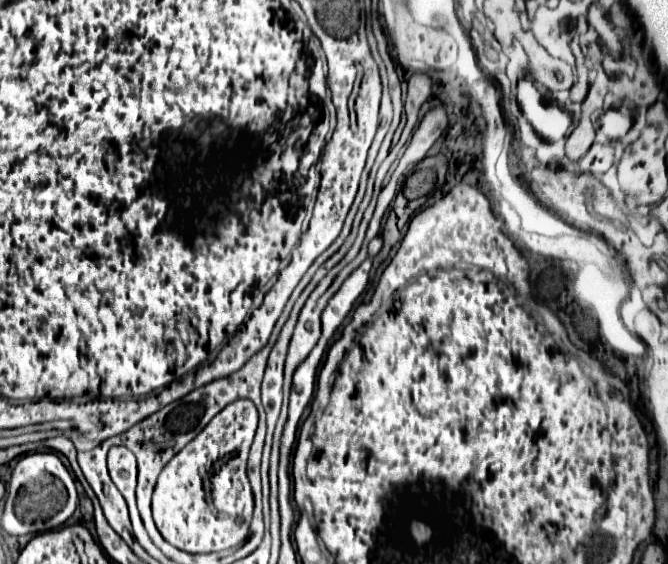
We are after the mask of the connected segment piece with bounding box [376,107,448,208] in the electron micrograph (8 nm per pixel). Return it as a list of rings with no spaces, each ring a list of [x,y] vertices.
[[[436,107],[432,111],[426,113],[426,117],[422,119],[422,123],[418,125],[418,129],[414,131],[412,135],[412,141],[404,153],[404,157],[400,159],[399,164],[392,174],[392,178],[389,183],[381,190],[377,204],[380,203],[380,199],[388,203],[388,208],[397,194],[397,185],[399,178],[404,173],[413,173],[416,166],[428,153],[428,149],[434,145],[434,141],[442,135],[442,131],[446,129],[448,125],[448,117],[446,117],[446,111],[444,107]]]

